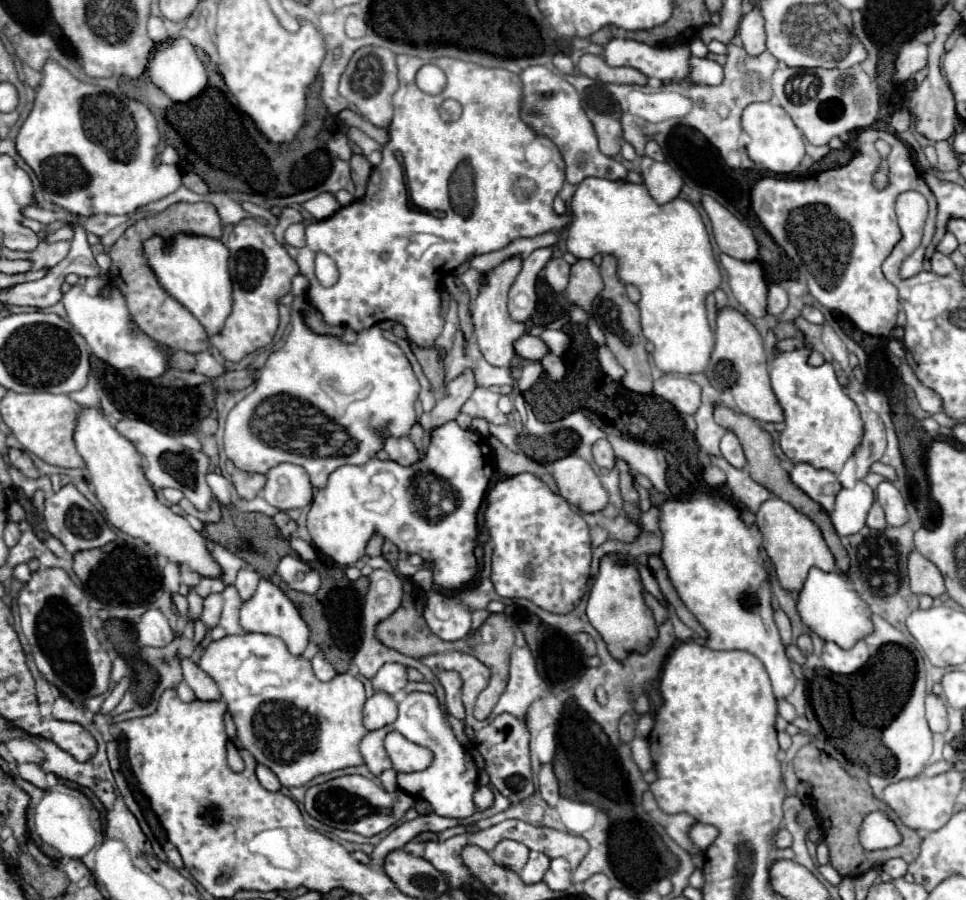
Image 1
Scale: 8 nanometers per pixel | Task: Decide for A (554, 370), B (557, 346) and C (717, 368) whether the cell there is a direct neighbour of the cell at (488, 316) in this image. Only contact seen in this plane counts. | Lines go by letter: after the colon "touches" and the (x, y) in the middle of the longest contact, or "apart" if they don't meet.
A: apart
B: apart
C: apart

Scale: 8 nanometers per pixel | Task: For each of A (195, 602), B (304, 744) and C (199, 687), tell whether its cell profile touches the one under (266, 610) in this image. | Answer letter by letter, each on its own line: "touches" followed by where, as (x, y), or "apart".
A: apart
B: touches (278, 637)
C: apart

